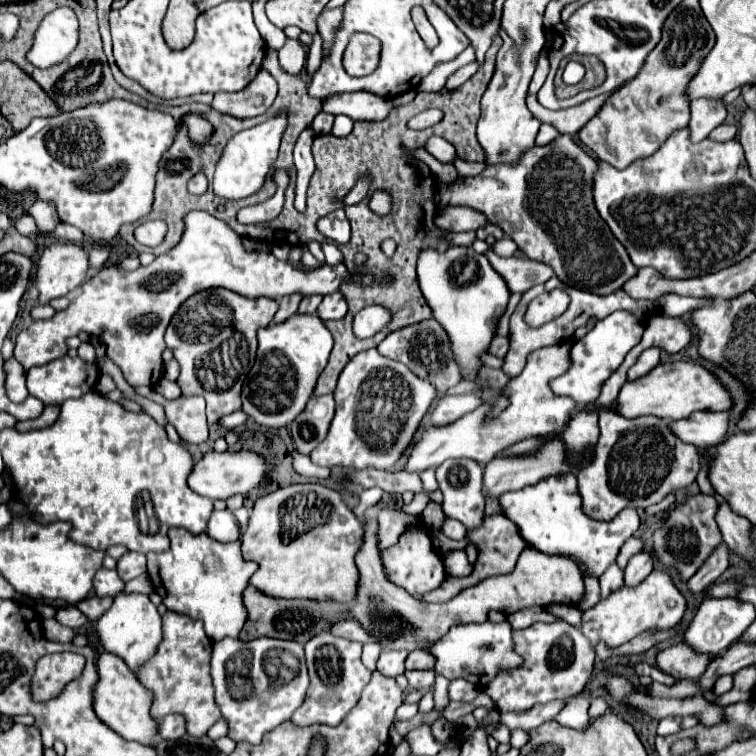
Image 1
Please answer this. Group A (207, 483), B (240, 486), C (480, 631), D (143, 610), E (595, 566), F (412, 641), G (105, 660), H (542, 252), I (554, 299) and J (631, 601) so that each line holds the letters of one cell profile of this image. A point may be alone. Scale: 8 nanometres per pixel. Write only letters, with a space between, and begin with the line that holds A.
A B
C
D
E
F
G
H
I
J

